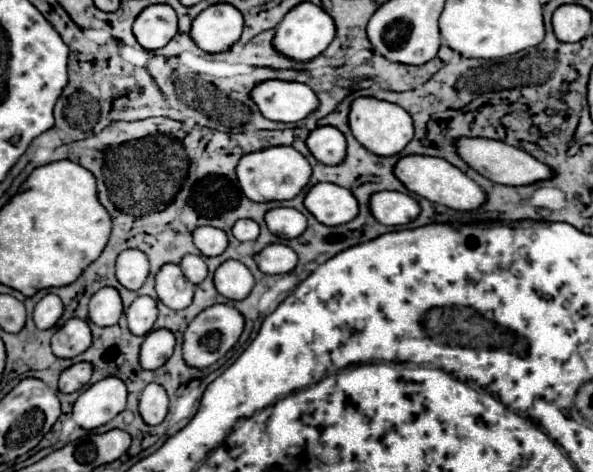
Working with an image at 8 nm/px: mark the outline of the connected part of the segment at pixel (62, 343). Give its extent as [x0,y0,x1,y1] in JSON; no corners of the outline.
[52,319,92,357]

